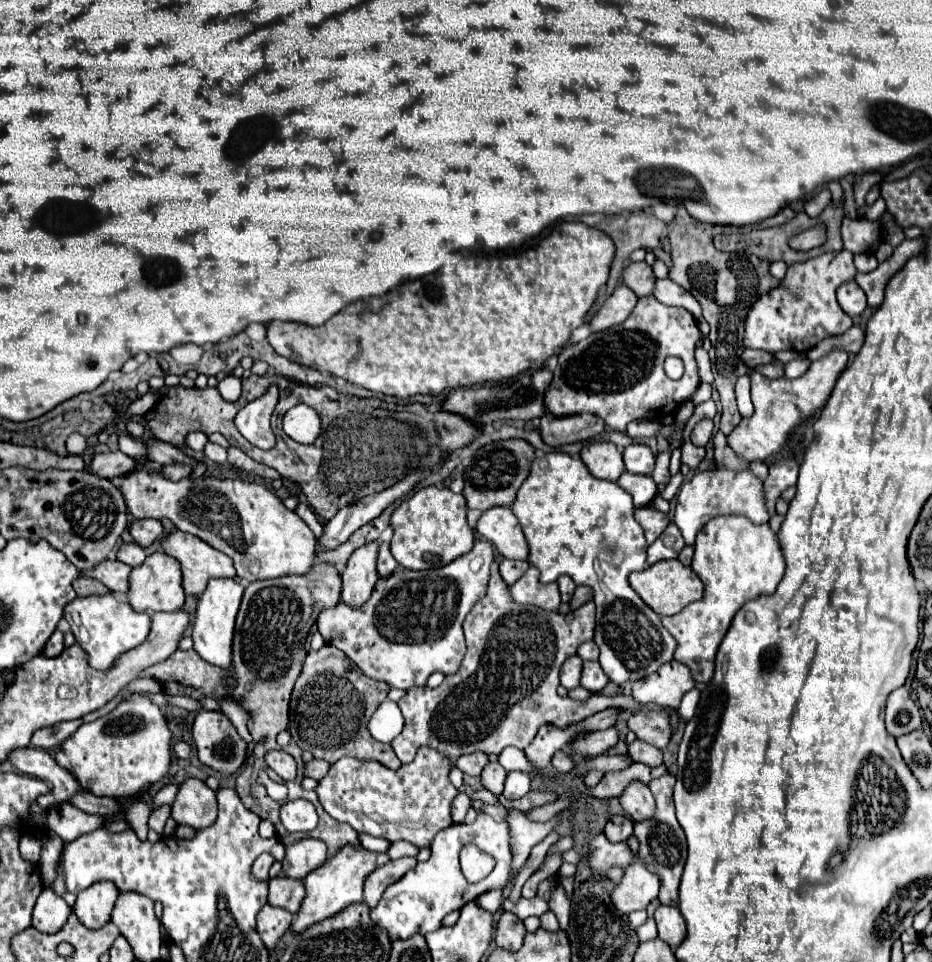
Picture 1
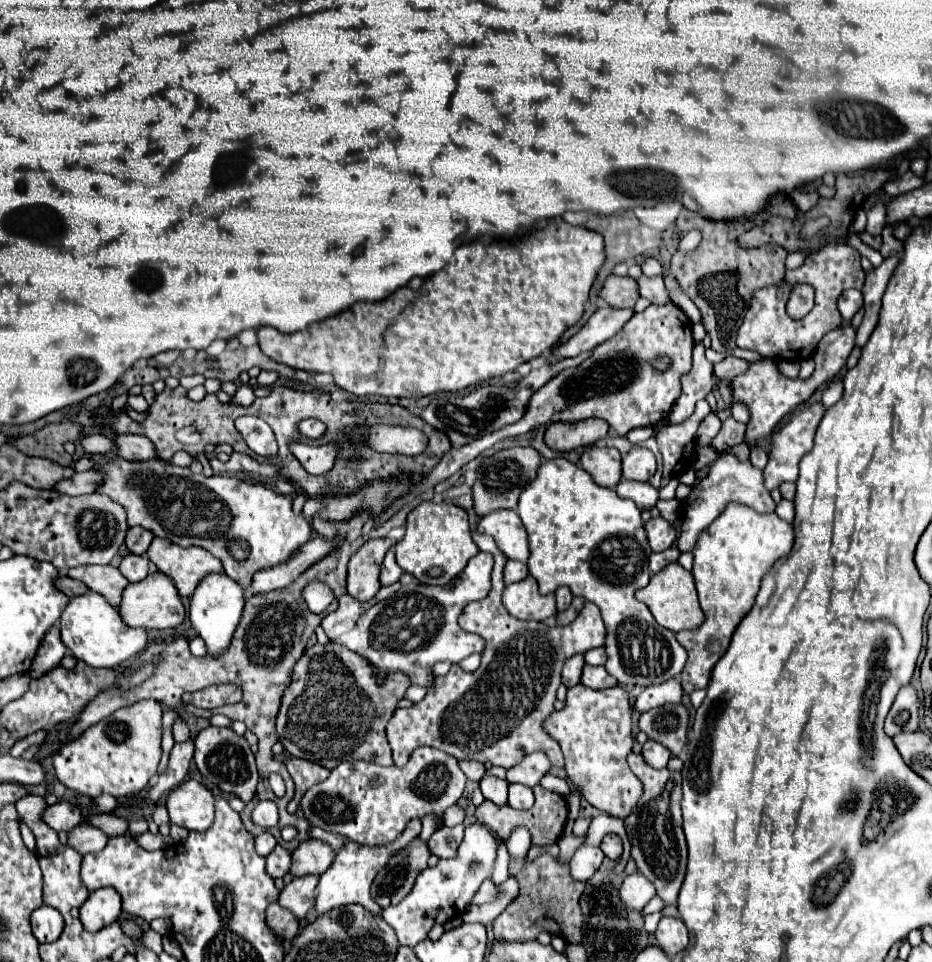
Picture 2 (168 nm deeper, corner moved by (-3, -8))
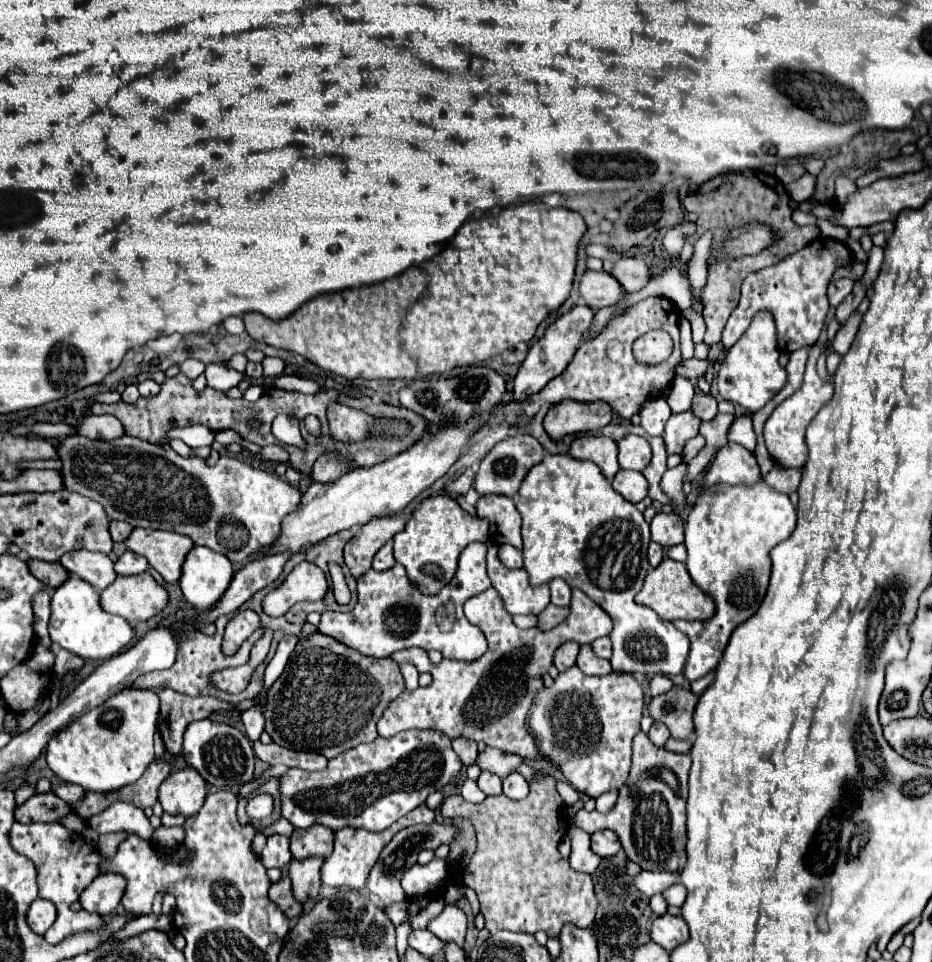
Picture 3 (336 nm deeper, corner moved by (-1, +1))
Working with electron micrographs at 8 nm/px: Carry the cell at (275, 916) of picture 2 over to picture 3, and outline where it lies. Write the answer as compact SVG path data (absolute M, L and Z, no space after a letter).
M282 877L280 881L272 883L270 891L268 891L270 899L286 913L288 919L296 919L302 913L302 903L298 903L292 895L292 883L290 877Z

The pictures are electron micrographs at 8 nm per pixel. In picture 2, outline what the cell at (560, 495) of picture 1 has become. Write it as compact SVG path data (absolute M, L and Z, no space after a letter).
M566 458L546 460L540 468L532 484L524 488L518 502L518 516L526 526L528 542L530 542L530 558L528 570L538 580L540 594L556 592L560 586L568 586L574 596L582 596L588 602L594 602L606 626L606 670L612 674L618 684L624 686L648 686L662 684L674 676L678 676L686 664L686 650L674 638L674 632L656 624L654 616L646 608L644 602L638 602L634 592L648 584L648 556L650 546L644 532L644 522L640 510L632 500L620 498L614 490L598 486L584 468L568 462Z

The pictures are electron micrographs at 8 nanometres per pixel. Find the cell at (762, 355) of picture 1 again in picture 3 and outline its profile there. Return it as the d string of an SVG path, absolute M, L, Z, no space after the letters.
M688 359L688 361L682 361L678 365L678 371L676 371L676 377L686 377L690 381L696 381L702 373L706 373L708 369L708 361L700 361L700 359Z

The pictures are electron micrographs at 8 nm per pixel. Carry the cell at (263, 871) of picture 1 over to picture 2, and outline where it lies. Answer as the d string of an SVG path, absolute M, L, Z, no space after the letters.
M278 844L266 858L266 872L272 878L282 878L286 876L288 868L290 868L290 852Z

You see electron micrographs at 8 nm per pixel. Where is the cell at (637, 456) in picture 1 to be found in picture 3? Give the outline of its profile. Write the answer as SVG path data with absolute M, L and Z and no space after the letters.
M626 435L618 441L618 463L622 469L634 469L634 471L642 471L652 457L650 451L650 443L644 437L638 435Z

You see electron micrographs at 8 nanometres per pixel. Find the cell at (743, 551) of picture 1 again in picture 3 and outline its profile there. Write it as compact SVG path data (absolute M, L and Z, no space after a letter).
M762 477L754 485L720 483L700 491L686 521L686 567L694 583L712 593L716 615L708 621L674 621L690 639L686 679L694 681L716 669L732 631L758 611L770 581L770 549L788 539L794 527L796 509L790 497L768 487Z

